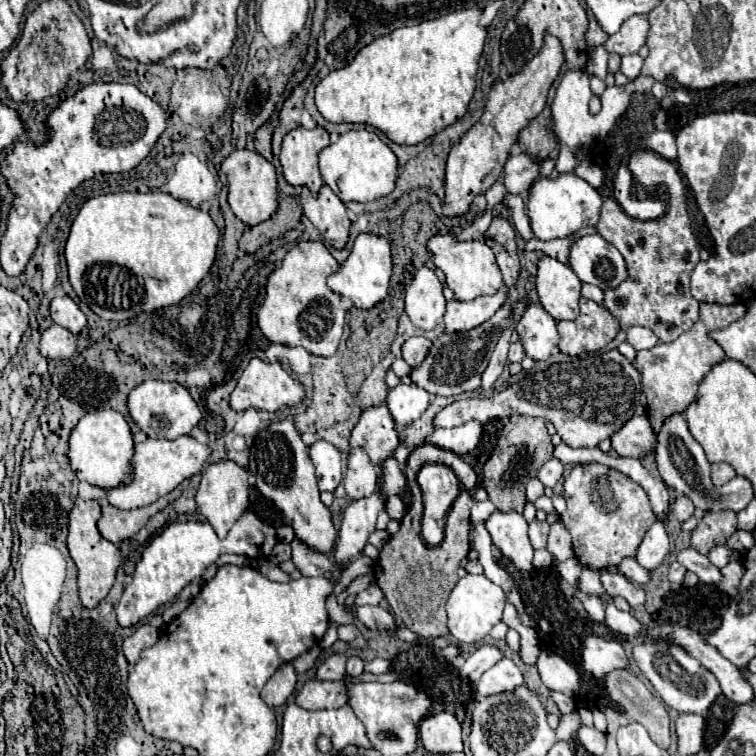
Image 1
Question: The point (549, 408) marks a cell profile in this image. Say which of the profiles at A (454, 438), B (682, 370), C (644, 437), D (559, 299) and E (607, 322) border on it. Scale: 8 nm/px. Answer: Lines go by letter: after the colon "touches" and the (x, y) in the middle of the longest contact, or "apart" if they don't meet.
A: touches (459, 425)
B: touches (640, 374)
C: touches (621, 426)
D: apart
E: touches (585, 354)

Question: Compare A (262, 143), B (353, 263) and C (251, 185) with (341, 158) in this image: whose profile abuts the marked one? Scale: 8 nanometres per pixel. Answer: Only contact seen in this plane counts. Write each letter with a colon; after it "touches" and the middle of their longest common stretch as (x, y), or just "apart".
A: apart
B: apart
C: apart

